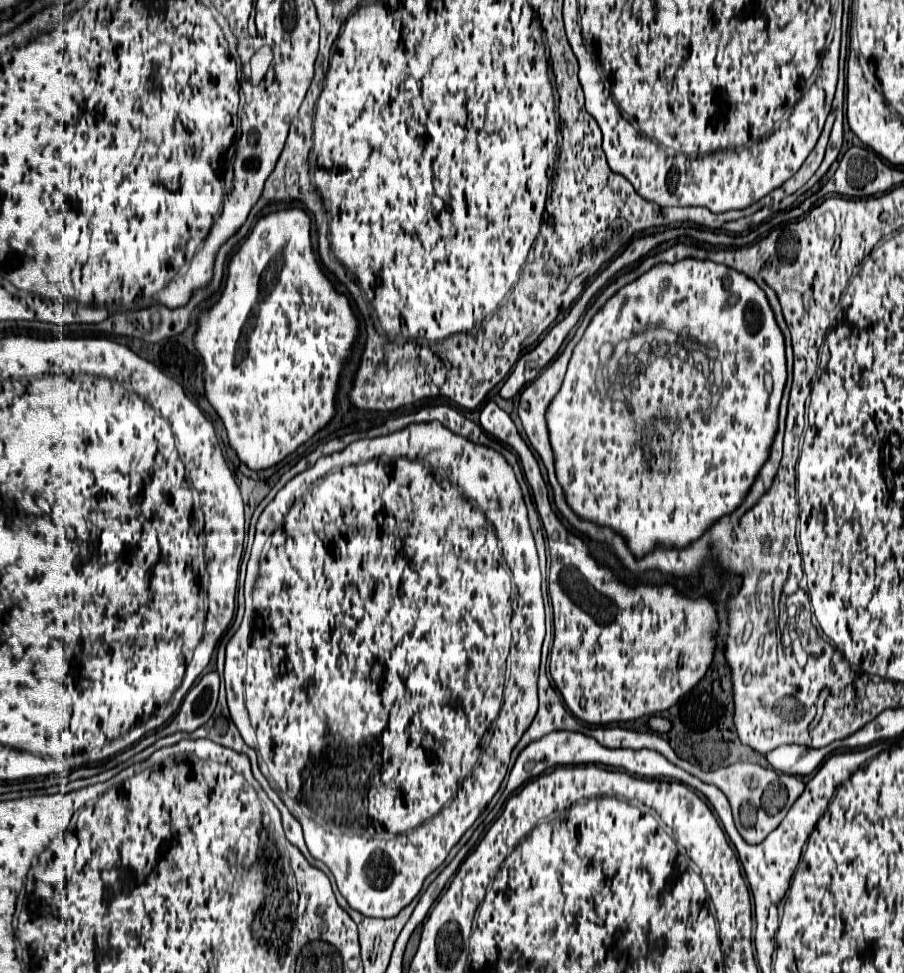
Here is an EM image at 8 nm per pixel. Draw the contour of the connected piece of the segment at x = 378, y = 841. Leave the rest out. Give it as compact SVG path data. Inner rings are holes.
M438 421L412 423L386 437L360 439L350 443L344 451L318 459L318 463L288 481L262 511L247 564L245 613L237 630L239 636L250 635L250 638L235 638L233 635L230 640L234 641L228 641L225 652L228 707L242 739L256 749L264 777L280 793L290 813L300 821L308 851L312 857L328 865L338 891L348 905L362 915L396 917L406 905L410 905L420 893L424 879L444 863L450 849L472 827L506 777L510 753L530 727L538 709L538 667L545 637L541 583L536 544L514 469L492 447L472 443L470 439L466 441L466 437L452 433ZM506 681L512 681L512 689L506 689Z

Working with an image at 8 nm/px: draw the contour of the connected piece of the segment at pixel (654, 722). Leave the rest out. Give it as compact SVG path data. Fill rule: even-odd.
M658 715L652 717L648 725L650 725L650 729L656 731L656 733L668 733L668 731L672 729L672 723L670 723L668 719L664 719L664 717L658 717Z

